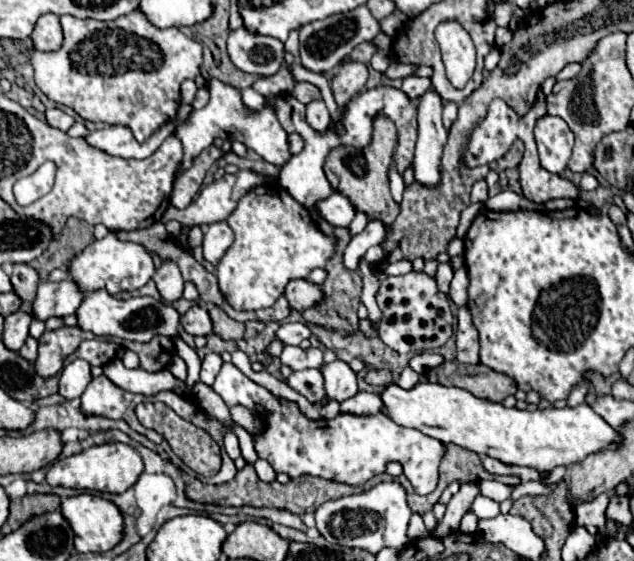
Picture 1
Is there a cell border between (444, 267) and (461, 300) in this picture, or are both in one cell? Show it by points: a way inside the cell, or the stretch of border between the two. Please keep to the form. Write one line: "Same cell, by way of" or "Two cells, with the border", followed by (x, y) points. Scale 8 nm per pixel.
Two cells, with the border (448, 294), (454, 276), (454, 270)

